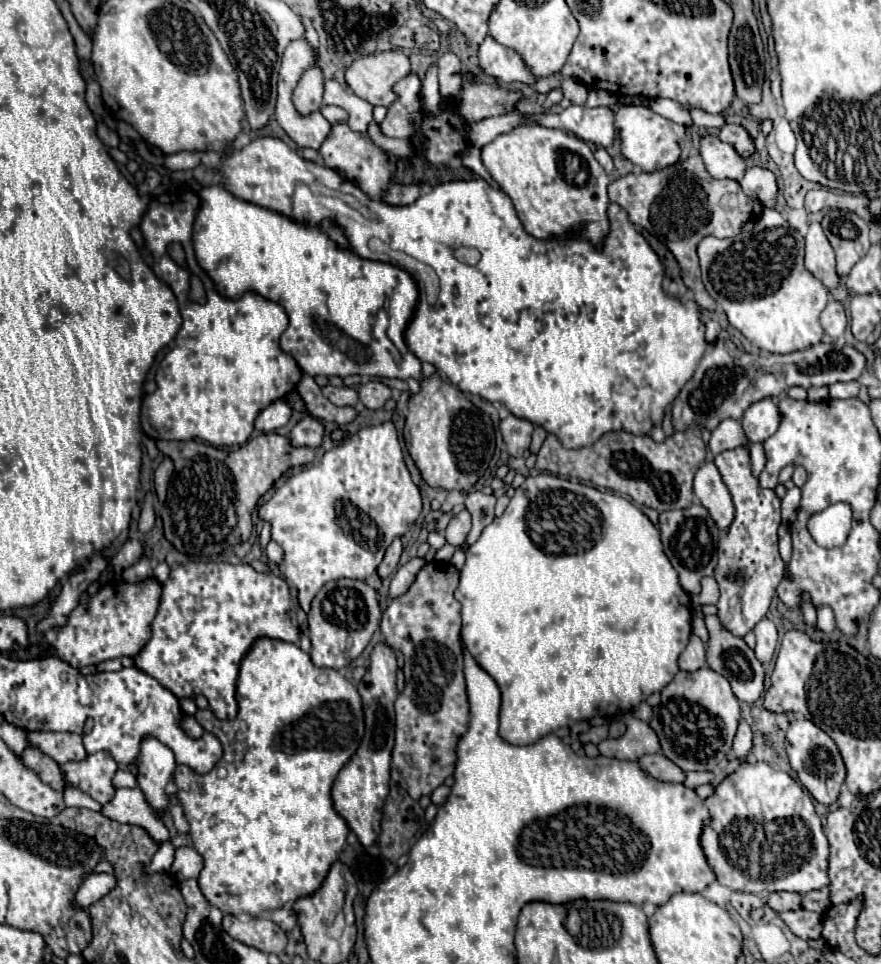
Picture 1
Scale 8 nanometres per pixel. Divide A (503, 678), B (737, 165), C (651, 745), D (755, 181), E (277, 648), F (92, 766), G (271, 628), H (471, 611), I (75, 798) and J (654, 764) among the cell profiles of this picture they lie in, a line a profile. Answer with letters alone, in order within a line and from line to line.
A H
B
C
D
E
F
G
I
J

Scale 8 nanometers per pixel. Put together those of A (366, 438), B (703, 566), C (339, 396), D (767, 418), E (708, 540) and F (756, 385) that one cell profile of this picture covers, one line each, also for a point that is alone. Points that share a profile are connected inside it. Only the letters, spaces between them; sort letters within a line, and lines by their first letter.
A
B E
C
D
F

